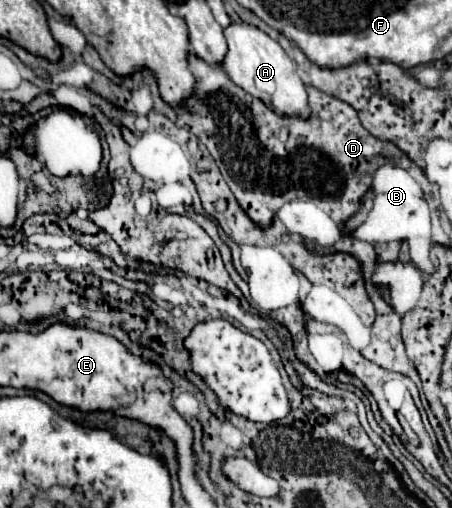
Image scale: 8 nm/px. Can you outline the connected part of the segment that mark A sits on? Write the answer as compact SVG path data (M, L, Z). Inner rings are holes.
M233 20L227 28L223 28L223 34L227 38L229 50L221 66L237 86L241 86L251 96L257 96L259 100L263 100L281 114L309 116L305 84L295 72L295 62L285 54L285 50L273 38L269 38L257 26L237 20Z

